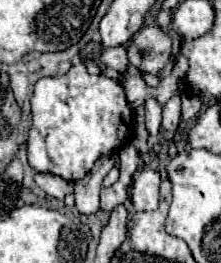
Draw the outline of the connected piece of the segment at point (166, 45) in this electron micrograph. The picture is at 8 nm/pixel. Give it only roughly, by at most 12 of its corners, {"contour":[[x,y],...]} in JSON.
{"contour":[[159,26],[141,28],[127,44],[129,62],[159,74],[175,54]]}

